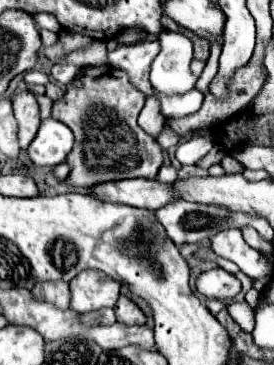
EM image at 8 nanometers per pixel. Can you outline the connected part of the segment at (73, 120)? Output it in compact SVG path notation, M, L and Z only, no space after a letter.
M88 66L88 68L82 68L76 78L82 82L82 88L74 90L72 86L68 86L66 98L62 102L54 102L54 108L52 108L52 118L58 118L60 122L64 122L74 132L74 138L76 138L74 148L66 158L68 166L72 168L68 176L68 184L90 188L92 184L98 184L98 182L110 182L110 180L122 180L122 178L140 178L140 176L150 180L156 178L162 166L162 146L138 126L138 114L144 106L146 96L132 86L126 72L118 72L112 66L98 66L98 68Z

